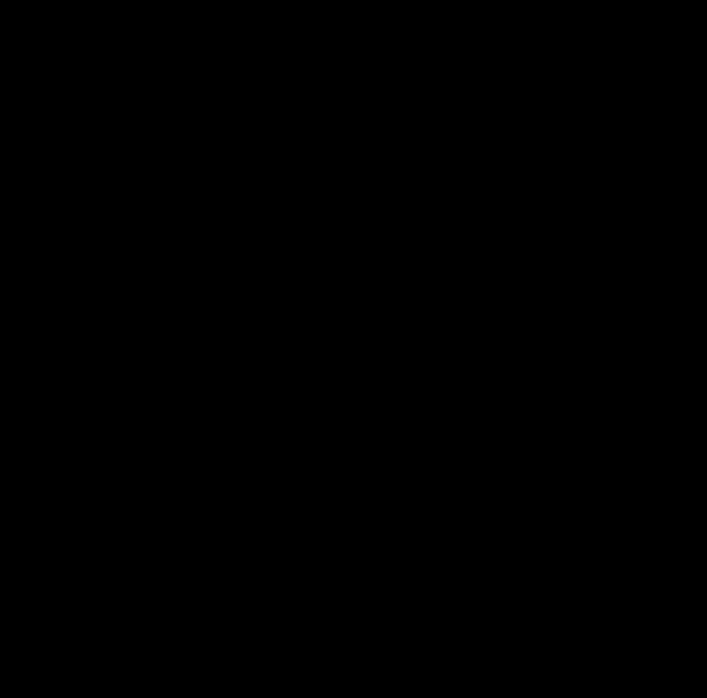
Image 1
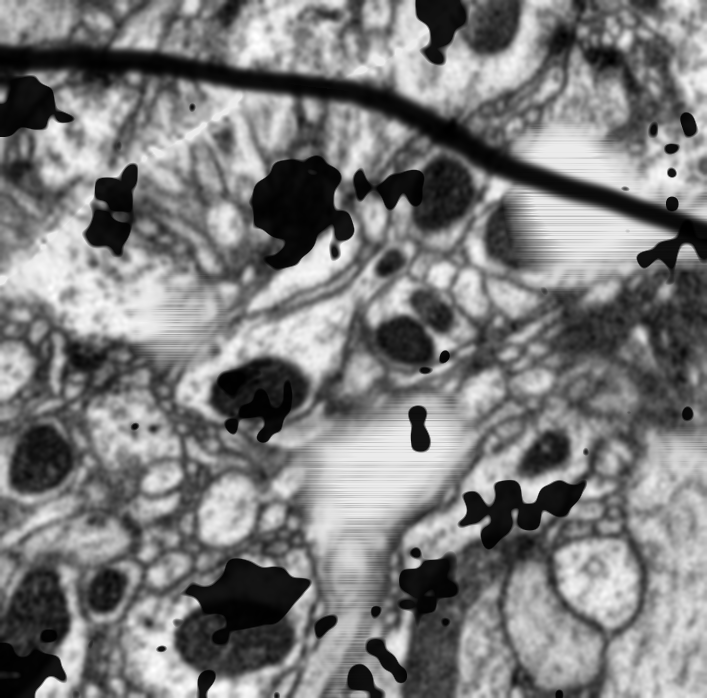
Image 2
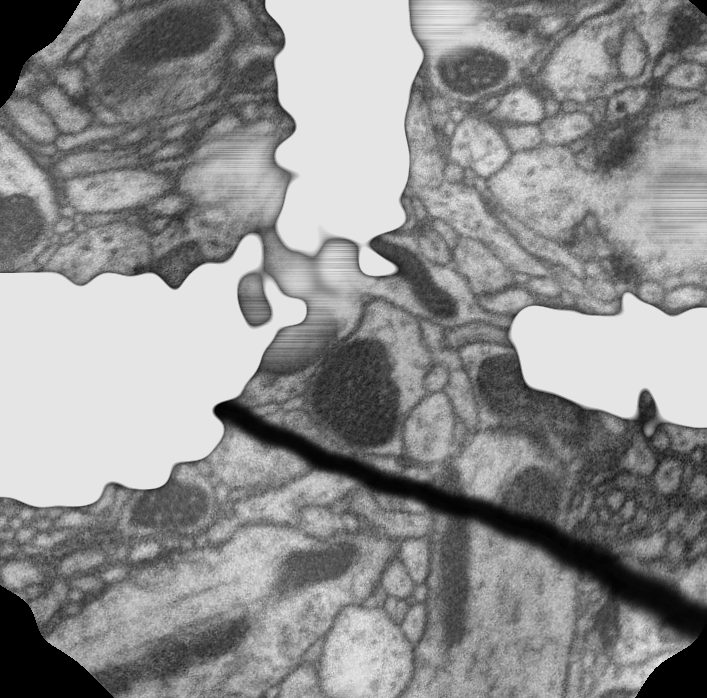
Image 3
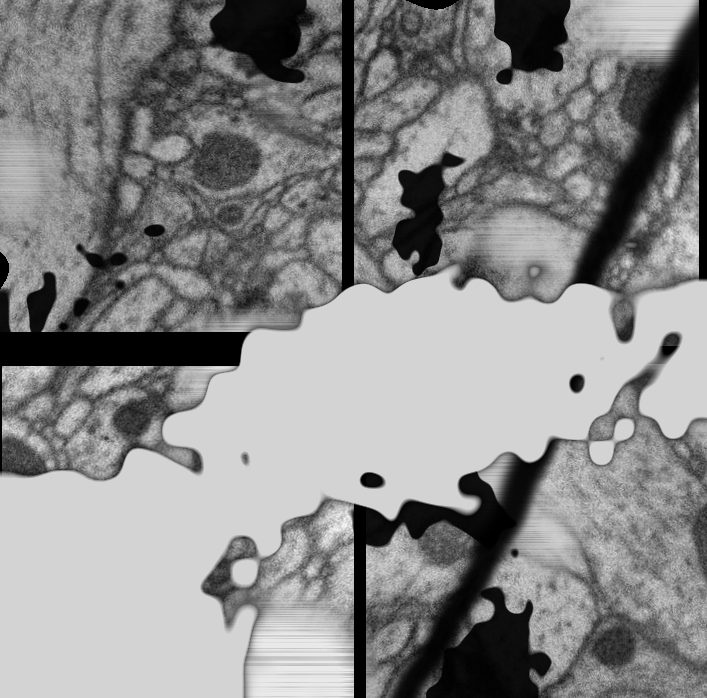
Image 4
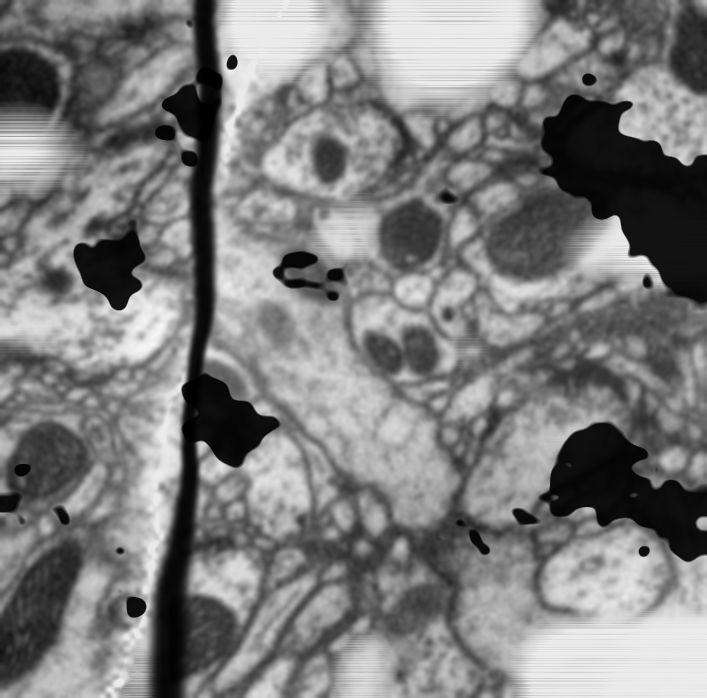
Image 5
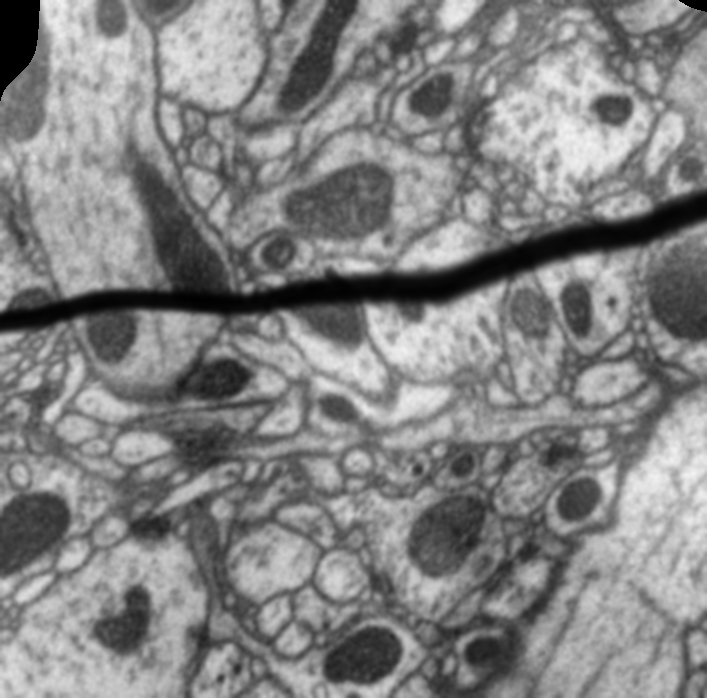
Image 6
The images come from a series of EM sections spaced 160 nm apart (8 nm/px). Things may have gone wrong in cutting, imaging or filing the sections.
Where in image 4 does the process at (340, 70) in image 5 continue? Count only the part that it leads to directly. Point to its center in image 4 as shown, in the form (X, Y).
(327, 108)

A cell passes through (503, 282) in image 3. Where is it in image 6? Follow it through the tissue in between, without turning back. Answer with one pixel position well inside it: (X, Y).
(323, 472)

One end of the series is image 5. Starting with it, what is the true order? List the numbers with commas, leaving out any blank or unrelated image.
5, 2, 3, 6, 4

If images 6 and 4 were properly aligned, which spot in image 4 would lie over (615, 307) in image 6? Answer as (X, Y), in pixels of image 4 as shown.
(77, 452)

